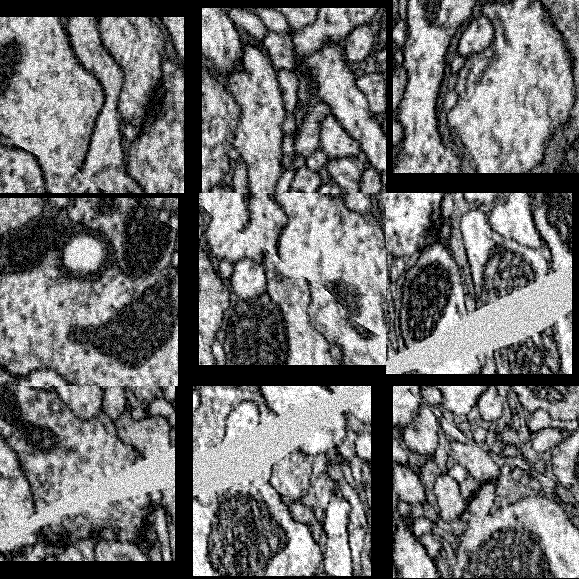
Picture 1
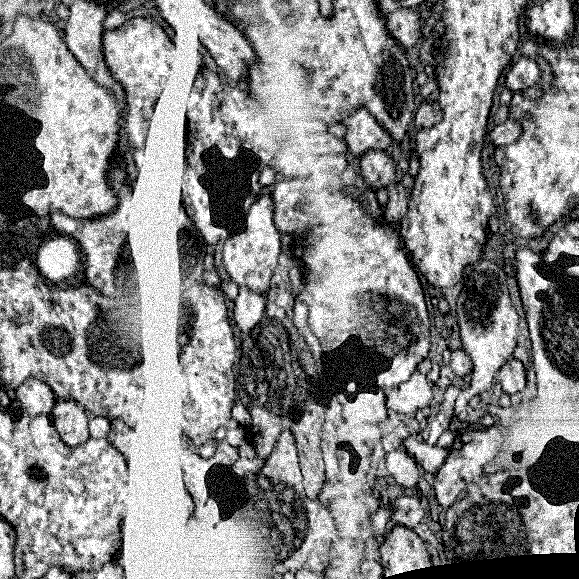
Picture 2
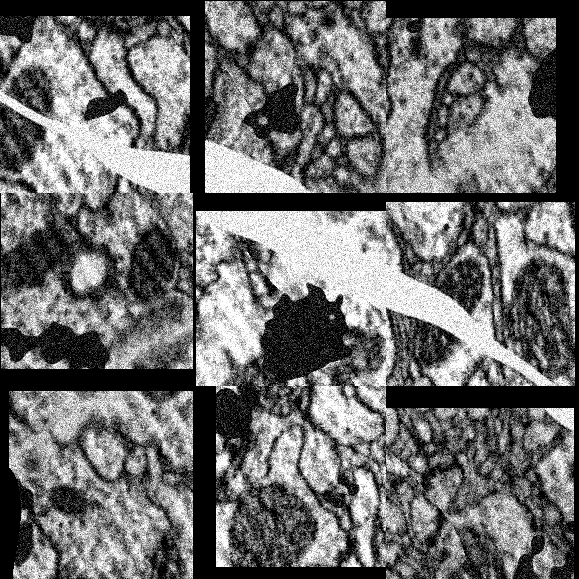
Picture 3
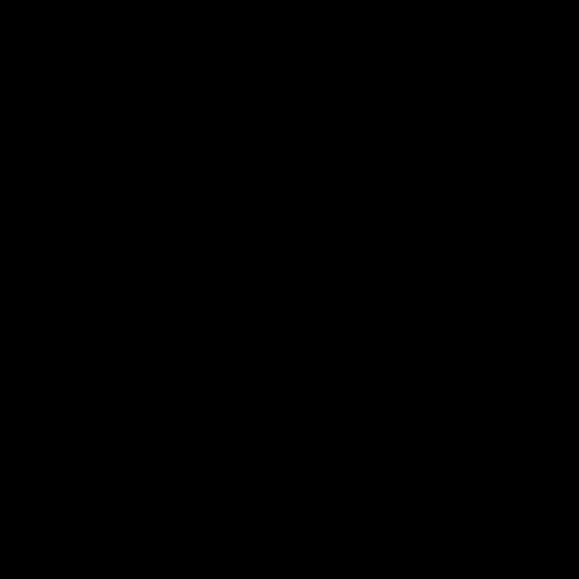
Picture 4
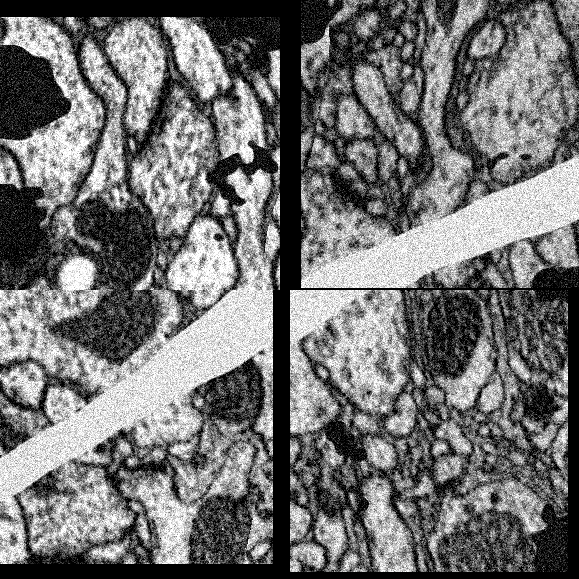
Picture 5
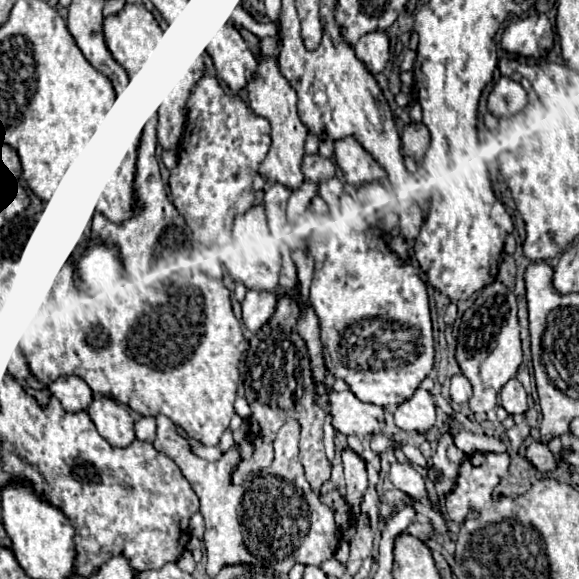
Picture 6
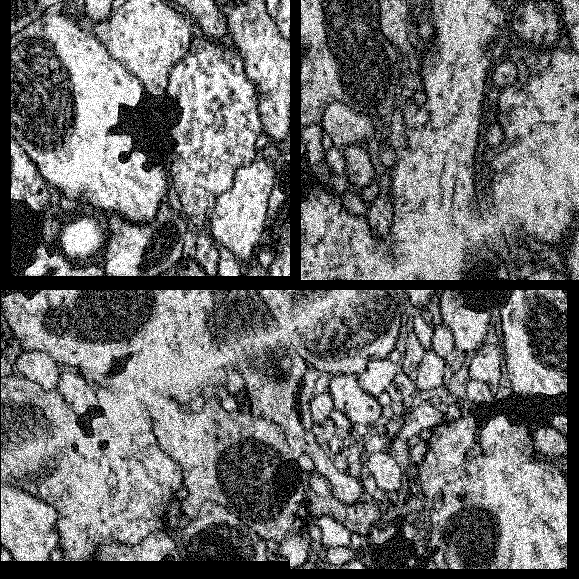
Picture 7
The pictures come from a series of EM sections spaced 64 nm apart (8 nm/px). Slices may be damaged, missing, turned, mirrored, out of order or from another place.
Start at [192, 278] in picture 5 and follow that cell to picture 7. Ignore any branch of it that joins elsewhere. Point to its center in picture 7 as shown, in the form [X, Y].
[237, 224]

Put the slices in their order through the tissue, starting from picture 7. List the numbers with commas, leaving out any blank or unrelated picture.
7, 2, 6, 3, 1, 5

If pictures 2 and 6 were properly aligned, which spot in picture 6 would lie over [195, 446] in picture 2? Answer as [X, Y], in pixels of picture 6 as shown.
[202, 444]

